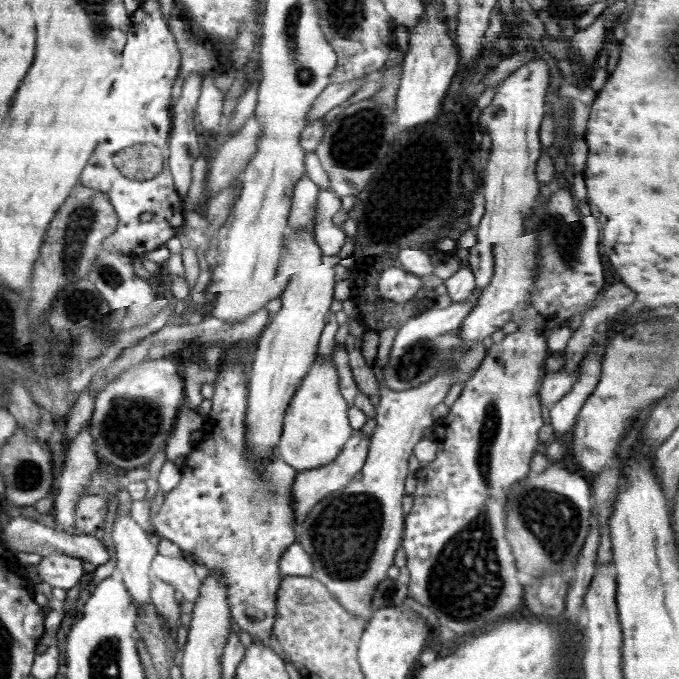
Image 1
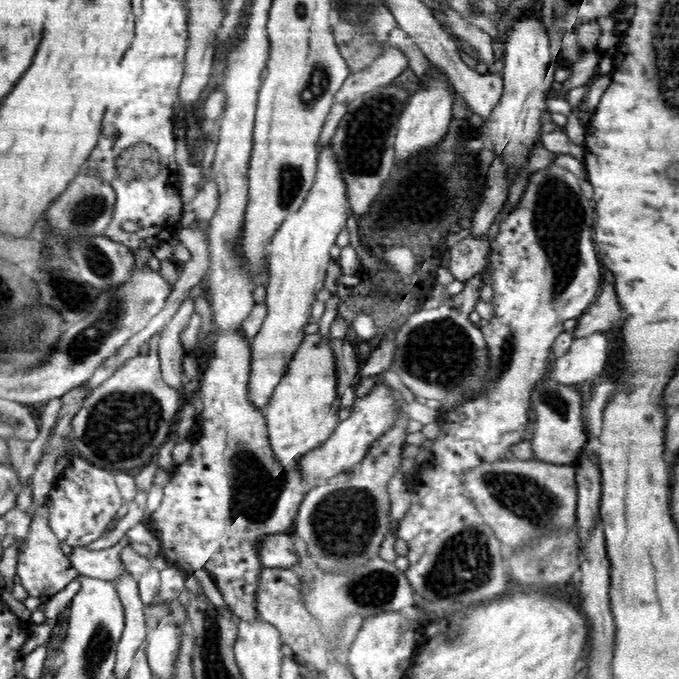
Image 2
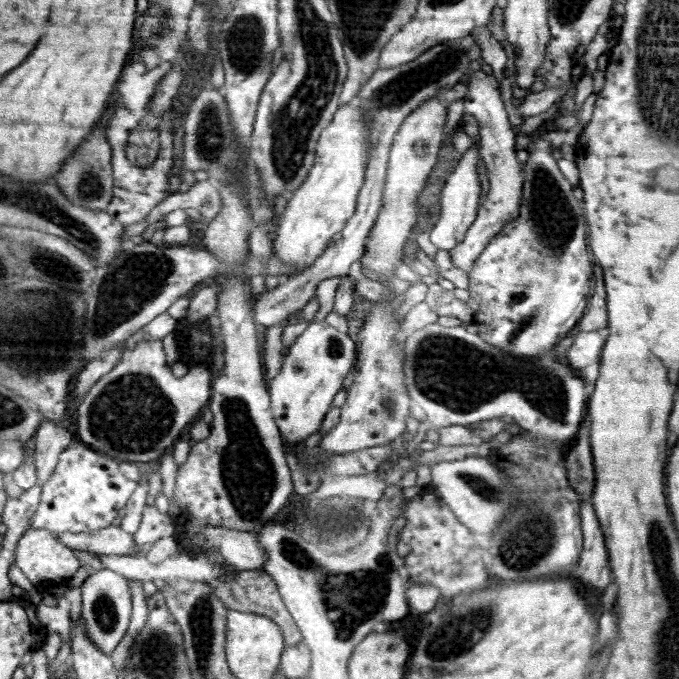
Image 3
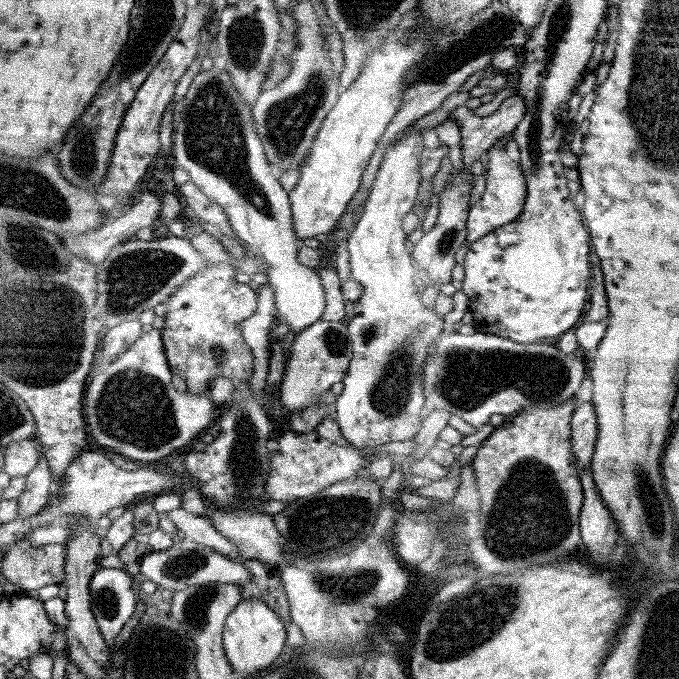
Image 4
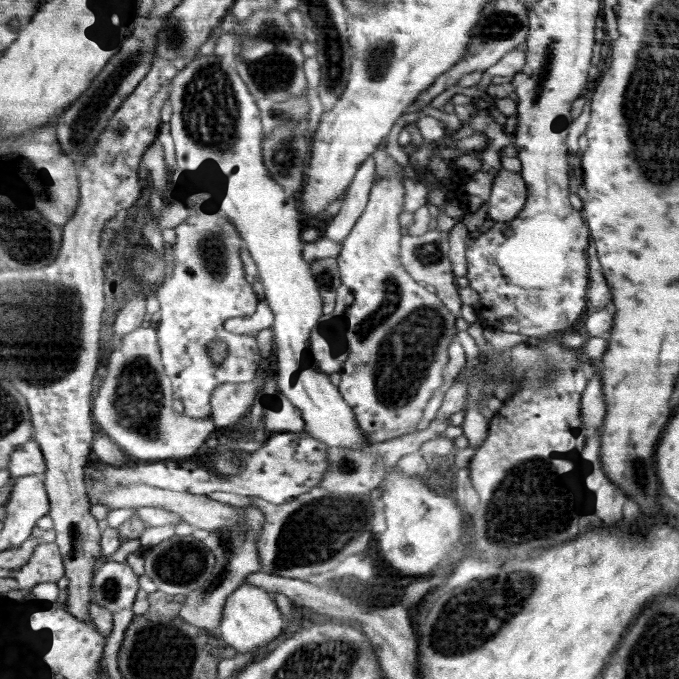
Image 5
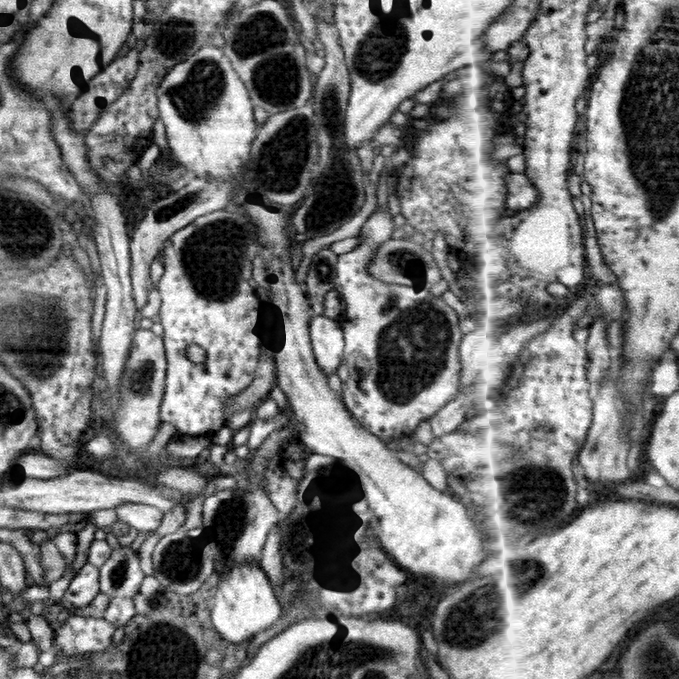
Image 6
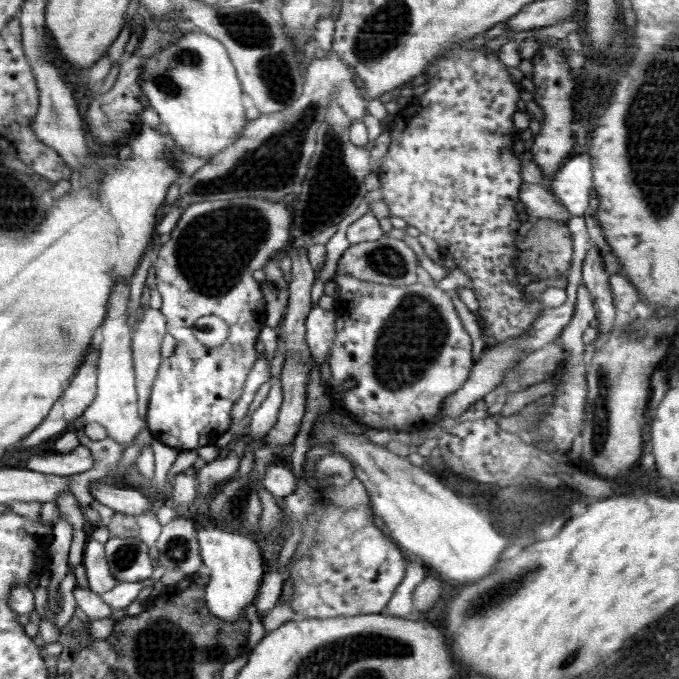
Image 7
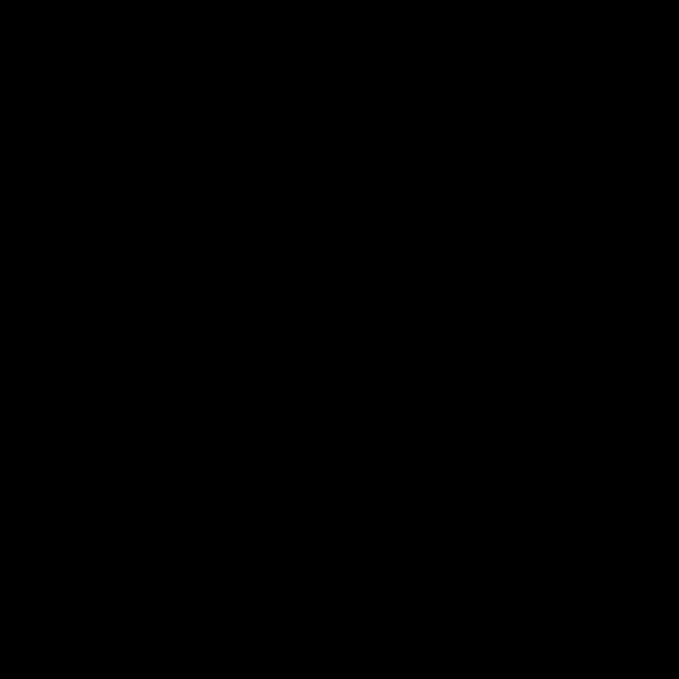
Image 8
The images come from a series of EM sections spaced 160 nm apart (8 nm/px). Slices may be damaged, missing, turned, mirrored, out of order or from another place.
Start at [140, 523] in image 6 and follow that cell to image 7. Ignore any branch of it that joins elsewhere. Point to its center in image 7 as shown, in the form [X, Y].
[130, 502]

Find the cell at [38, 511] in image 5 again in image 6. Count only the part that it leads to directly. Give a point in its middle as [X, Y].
[10, 566]

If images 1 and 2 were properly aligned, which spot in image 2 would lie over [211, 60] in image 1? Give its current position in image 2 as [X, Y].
[215, 65]

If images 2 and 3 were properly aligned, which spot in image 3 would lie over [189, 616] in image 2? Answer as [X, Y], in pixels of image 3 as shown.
[185, 623]

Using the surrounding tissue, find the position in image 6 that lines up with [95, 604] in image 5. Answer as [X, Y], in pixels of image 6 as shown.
[95, 609]

